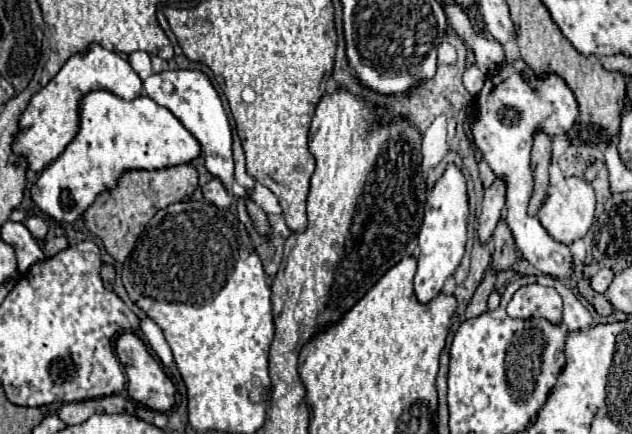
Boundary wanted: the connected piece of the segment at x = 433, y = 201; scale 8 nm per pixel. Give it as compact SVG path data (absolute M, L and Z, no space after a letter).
M449 163L443 175L437 179L425 203L425 217L419 231L419 257L415 275L415 293L421 303L429 303L441 289L449 275L455 273L467 243L467 221L469 221L469 201L467 201L467 181L463 171Z

